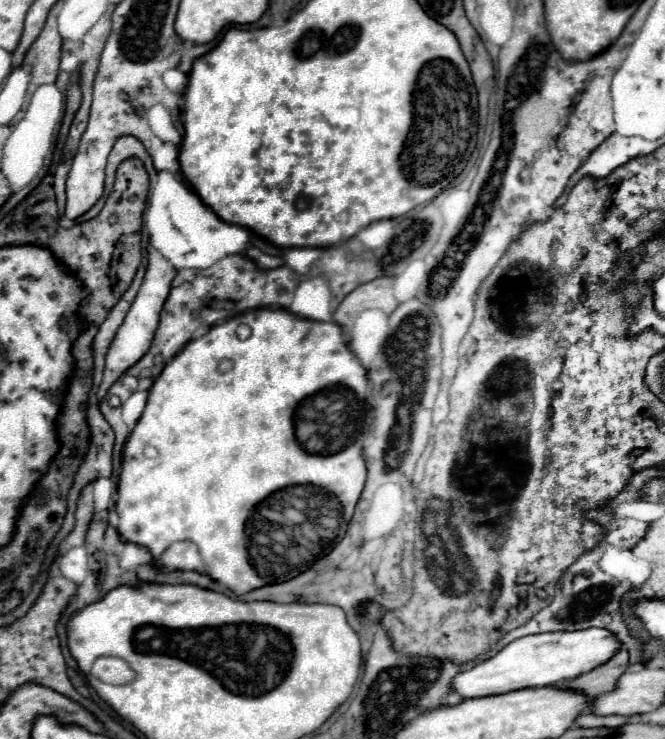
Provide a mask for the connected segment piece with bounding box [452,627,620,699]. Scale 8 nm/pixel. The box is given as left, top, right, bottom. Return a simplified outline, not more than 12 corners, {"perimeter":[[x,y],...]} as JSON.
{"perimeter":[[610,631],[512,641],[458,673],[464,699],[574,679],[620,649]]}

